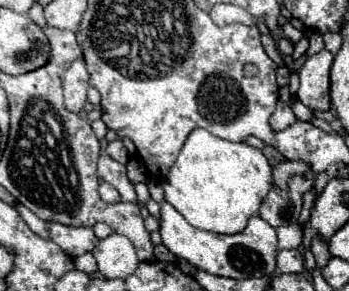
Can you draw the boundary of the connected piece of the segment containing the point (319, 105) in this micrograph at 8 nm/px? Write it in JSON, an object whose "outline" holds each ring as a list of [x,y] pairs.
{"outline":[[[323,49],[317,55],[309,55],[299,71],[299,101],[311,111],[329,111],[331,95],[329,95],[329,71],[333,65],[333,55]]]}

